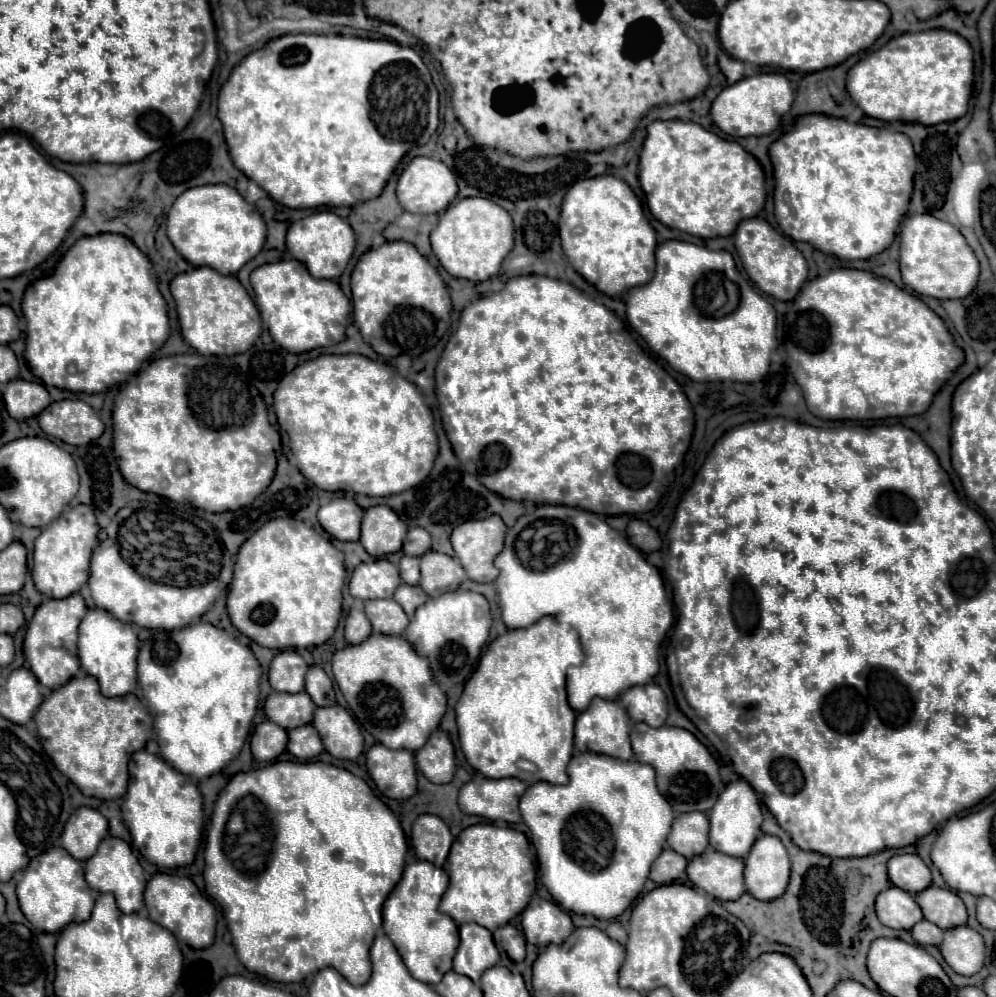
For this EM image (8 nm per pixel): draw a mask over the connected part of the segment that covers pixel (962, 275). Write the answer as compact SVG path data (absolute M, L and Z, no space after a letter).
M912 214L900 228L900 272L902 282L914 292L946 300L966 298L978 282L980 266L966 238L952 224L930 214Z

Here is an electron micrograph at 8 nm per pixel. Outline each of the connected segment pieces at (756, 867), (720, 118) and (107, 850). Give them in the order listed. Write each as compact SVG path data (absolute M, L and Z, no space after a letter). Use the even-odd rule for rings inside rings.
M760 836L744 862L746 888L754 898L774 900L784 894L790 878L790 860L780 838Z
M758 74L758 76L750 76L744 78L728 88L724 88L718 98L712 104L712 120L714 124L728 136L732 138L742 138L742 136L764 136L774 132L780 122L782 116L788 114L790 106L792 106L794 94L790 88L790 82L786 76L782 74Z
M104 838L100 842L100 850L86 862L86 882L92 890L96 892L110 892L116 898L118 908L124 914L138 912L144 906L144 888L146 888L146 878L144 870L138 862L138 858L132 854L130 846L120 840L120 838Z

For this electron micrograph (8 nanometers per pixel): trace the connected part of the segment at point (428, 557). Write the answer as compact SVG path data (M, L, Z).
M434 550L420 556L420 570L420 586L428 596L440 596L448 590L456 590L466 580L466 572L456 558Z

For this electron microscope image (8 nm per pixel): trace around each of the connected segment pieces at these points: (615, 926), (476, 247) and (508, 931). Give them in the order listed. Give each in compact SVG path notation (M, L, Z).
M610 922L610 924L608 924L608 928L606 928L606 934L608 934L612 940L620 942L622 946L624 946L624 944L626 944L626 940L628 940L626 928L624 928L620 922Z
M464 198L440 216L438 226L430 234L432 252L440 260L446 272L456 278L466 278L472 282L482 282L492 278L506 254L514 246L514 226L510 214L486 198Z
M504 926L493 932L493 938L496 944L500 944L506 954L514 960L514 962L522 962L526 956L526 940L524 936L514 928L514 926Z

